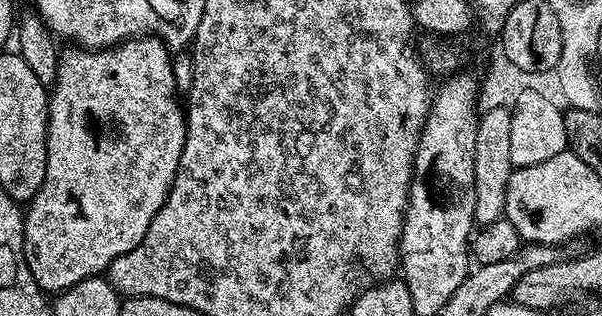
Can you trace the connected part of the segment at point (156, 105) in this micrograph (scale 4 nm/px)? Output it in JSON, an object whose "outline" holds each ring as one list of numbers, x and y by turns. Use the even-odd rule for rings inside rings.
{"outline":[[134,37,118,43,108,49,69,49,57,60,57,79,53,82,49,96,49,124,47,125,47,169,43,177,43,185,39,193,29,200,25,217,25,256,31,269,31,277,46,293,66,291,84,279,92,279,108,272,111,261,115,257,123,257,135,249,143,241,155,213,165,203,165,198,173,188,173,178,179,165,179,157,185,144,185,120,187,118,183,107,177,104,173,94,177,91,177,83,173,80,173,71,169,68,171,53,160,39,152,37]]}

